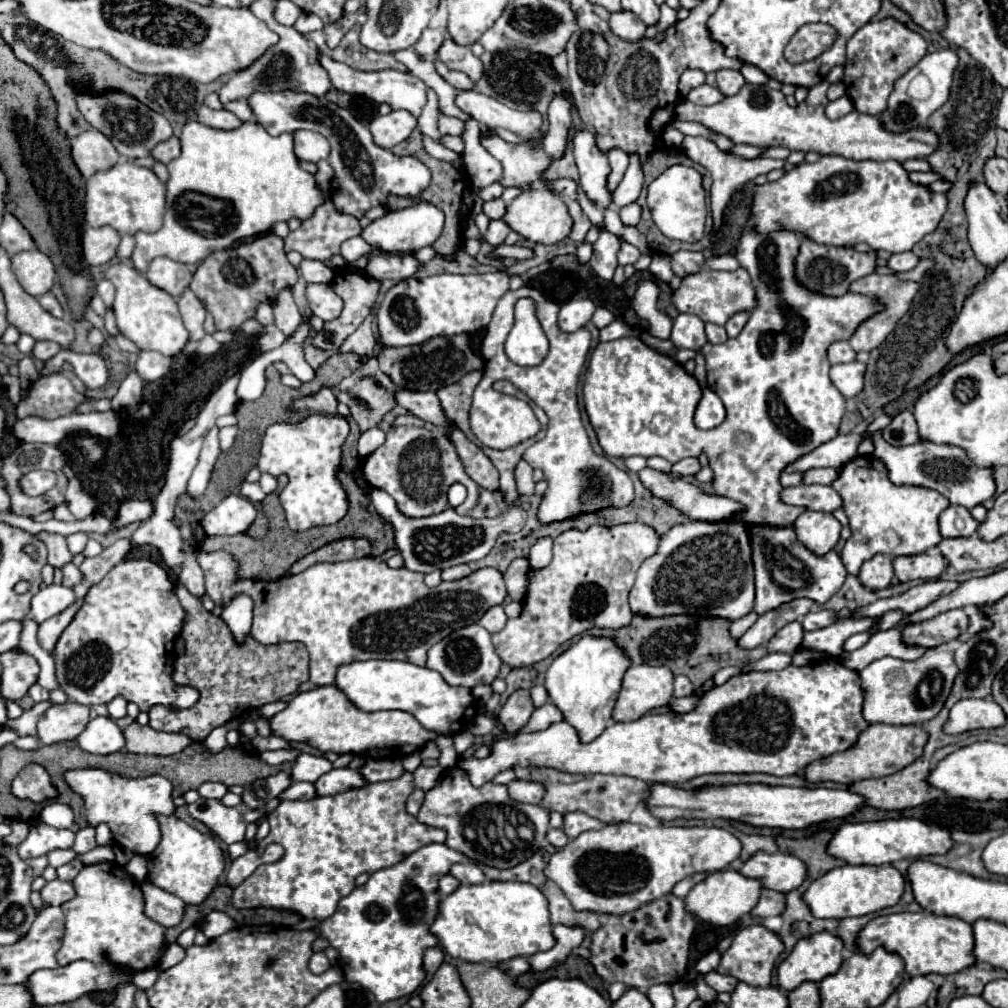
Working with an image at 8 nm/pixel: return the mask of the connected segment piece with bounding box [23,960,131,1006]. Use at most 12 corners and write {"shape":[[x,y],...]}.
{"shape":[[77,960],[37,970],[23,986],[37,1006],[113,990],[131,974]]}

